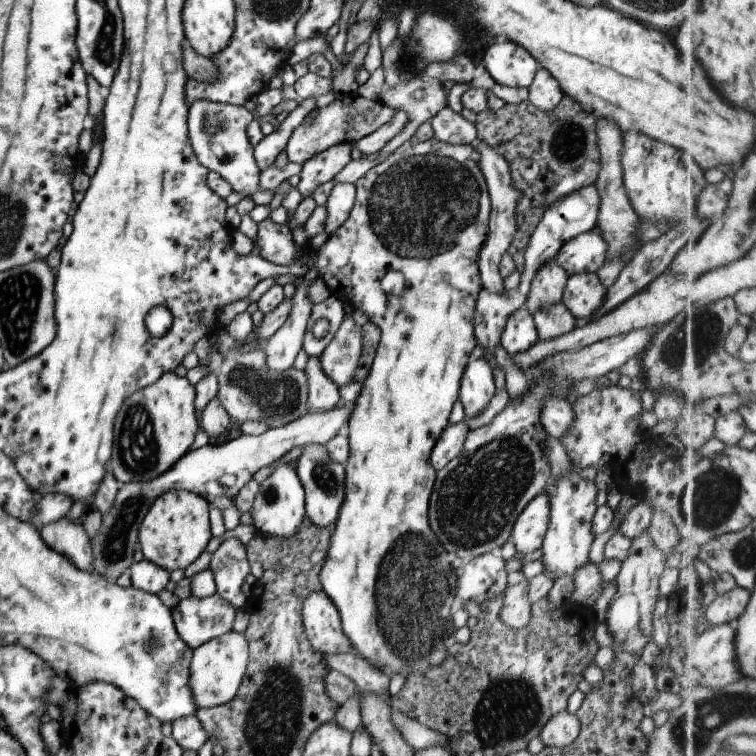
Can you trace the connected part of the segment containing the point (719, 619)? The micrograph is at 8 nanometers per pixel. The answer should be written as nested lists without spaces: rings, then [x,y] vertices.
[[[740,586],[723,595],[703,593],[703,613],[712,626],[735,624],[745,614],[752,598],[753,592]]]

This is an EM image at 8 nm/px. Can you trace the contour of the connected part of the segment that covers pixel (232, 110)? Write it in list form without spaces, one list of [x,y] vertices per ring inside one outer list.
[[[196,100],[190,106],[188,130],[192,148],[198,160],[209,170],[218,172],[234,192],[251,197],[260,189],[260,168],[254,158],[254,146],[250,144],[246,128],[254,120],[252,112],[244,105],[229,105],[212,100]]]

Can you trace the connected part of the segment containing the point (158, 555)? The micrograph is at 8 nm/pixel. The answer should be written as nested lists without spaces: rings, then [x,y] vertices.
[[[184,489],[170,490],[156,498],[148,509],[139,528],[140,549],[148,562],[171,573],[188,568],[207,550],[213,537],[209,519],[211,507],[202,495]]]

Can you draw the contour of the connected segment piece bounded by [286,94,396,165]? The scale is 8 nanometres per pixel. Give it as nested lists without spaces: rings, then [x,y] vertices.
[[[358,94],[336,96],[328,106],[315,107],[313,111],[310,111],[302,124],[290,135],[286,147],[288,160],[303,165],[316,154],[338,142],[347,140],[354,144],[361,138],[376,132],[383,124],[392,122],[394,116],[396,116],[396,108],[390,103],[381,102],[378,99],[366,99]]]

